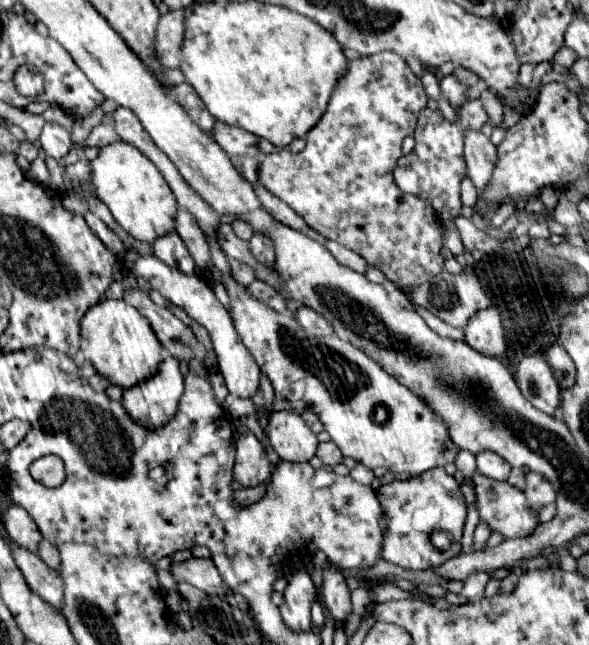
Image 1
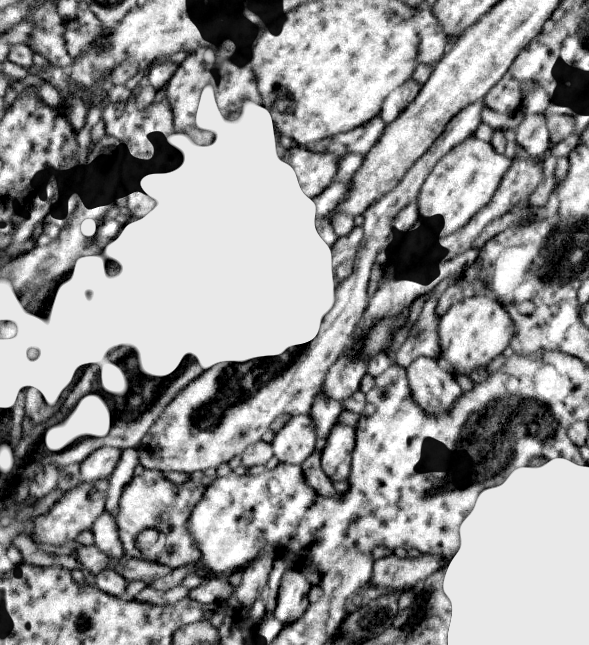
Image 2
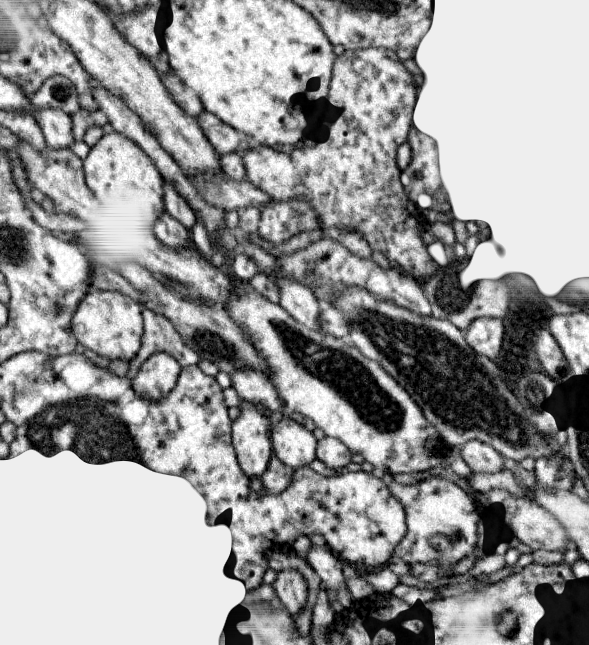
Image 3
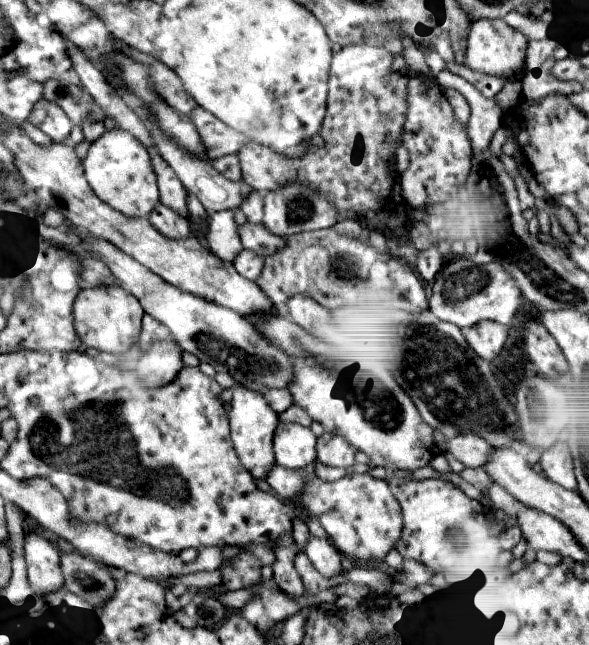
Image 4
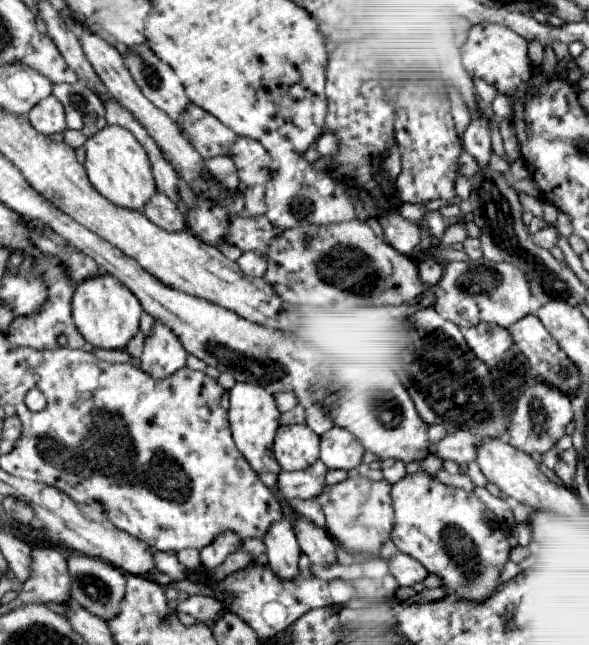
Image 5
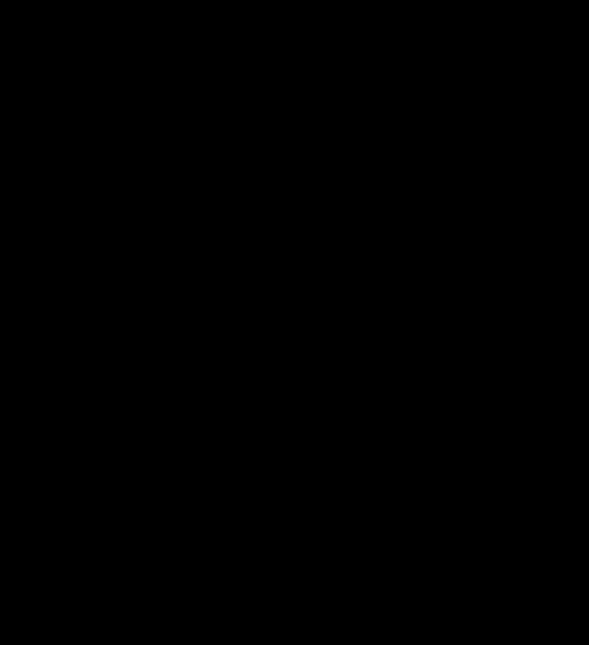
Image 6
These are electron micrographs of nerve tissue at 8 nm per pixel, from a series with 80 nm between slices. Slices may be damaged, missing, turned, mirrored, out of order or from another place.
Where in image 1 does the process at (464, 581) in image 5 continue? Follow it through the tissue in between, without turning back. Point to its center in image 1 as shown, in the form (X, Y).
(431, 503)

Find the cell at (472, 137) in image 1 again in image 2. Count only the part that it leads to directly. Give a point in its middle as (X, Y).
(80, 241)

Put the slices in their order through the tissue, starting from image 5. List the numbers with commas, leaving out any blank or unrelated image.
5, 4, 3, 2, 1

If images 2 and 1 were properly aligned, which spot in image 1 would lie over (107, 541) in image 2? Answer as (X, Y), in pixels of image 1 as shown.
(481, 541)

